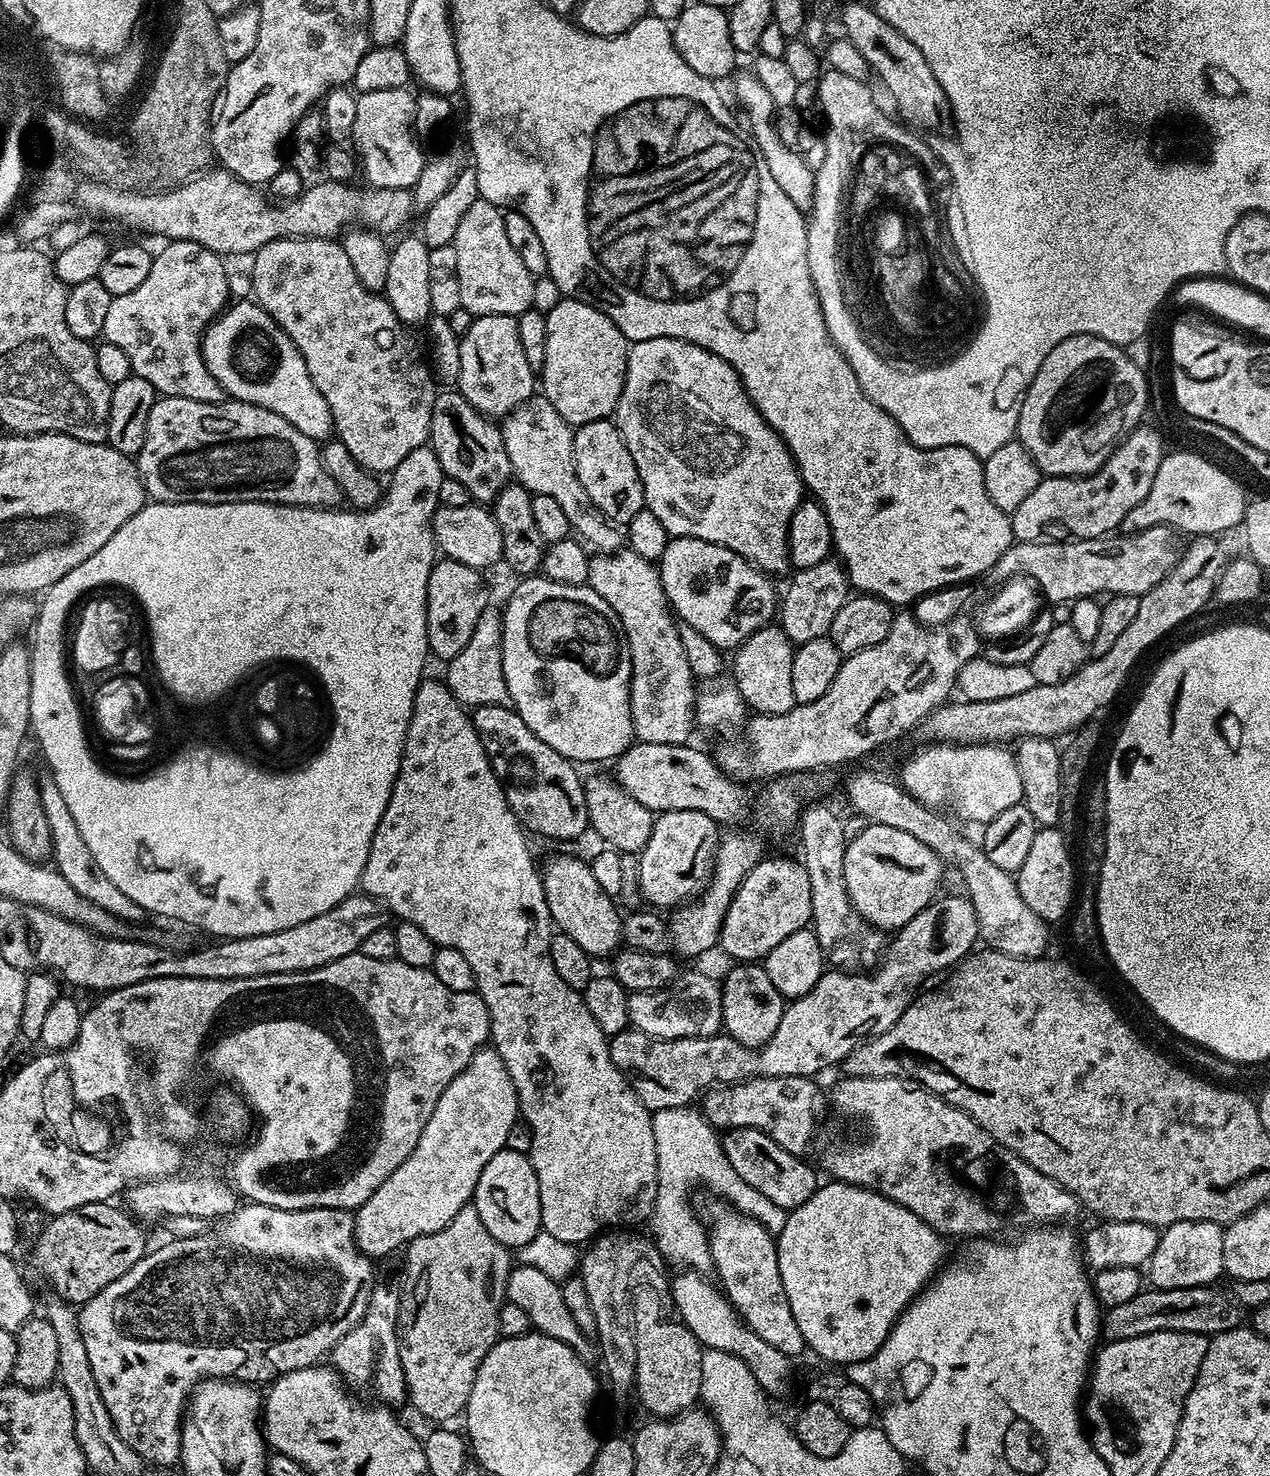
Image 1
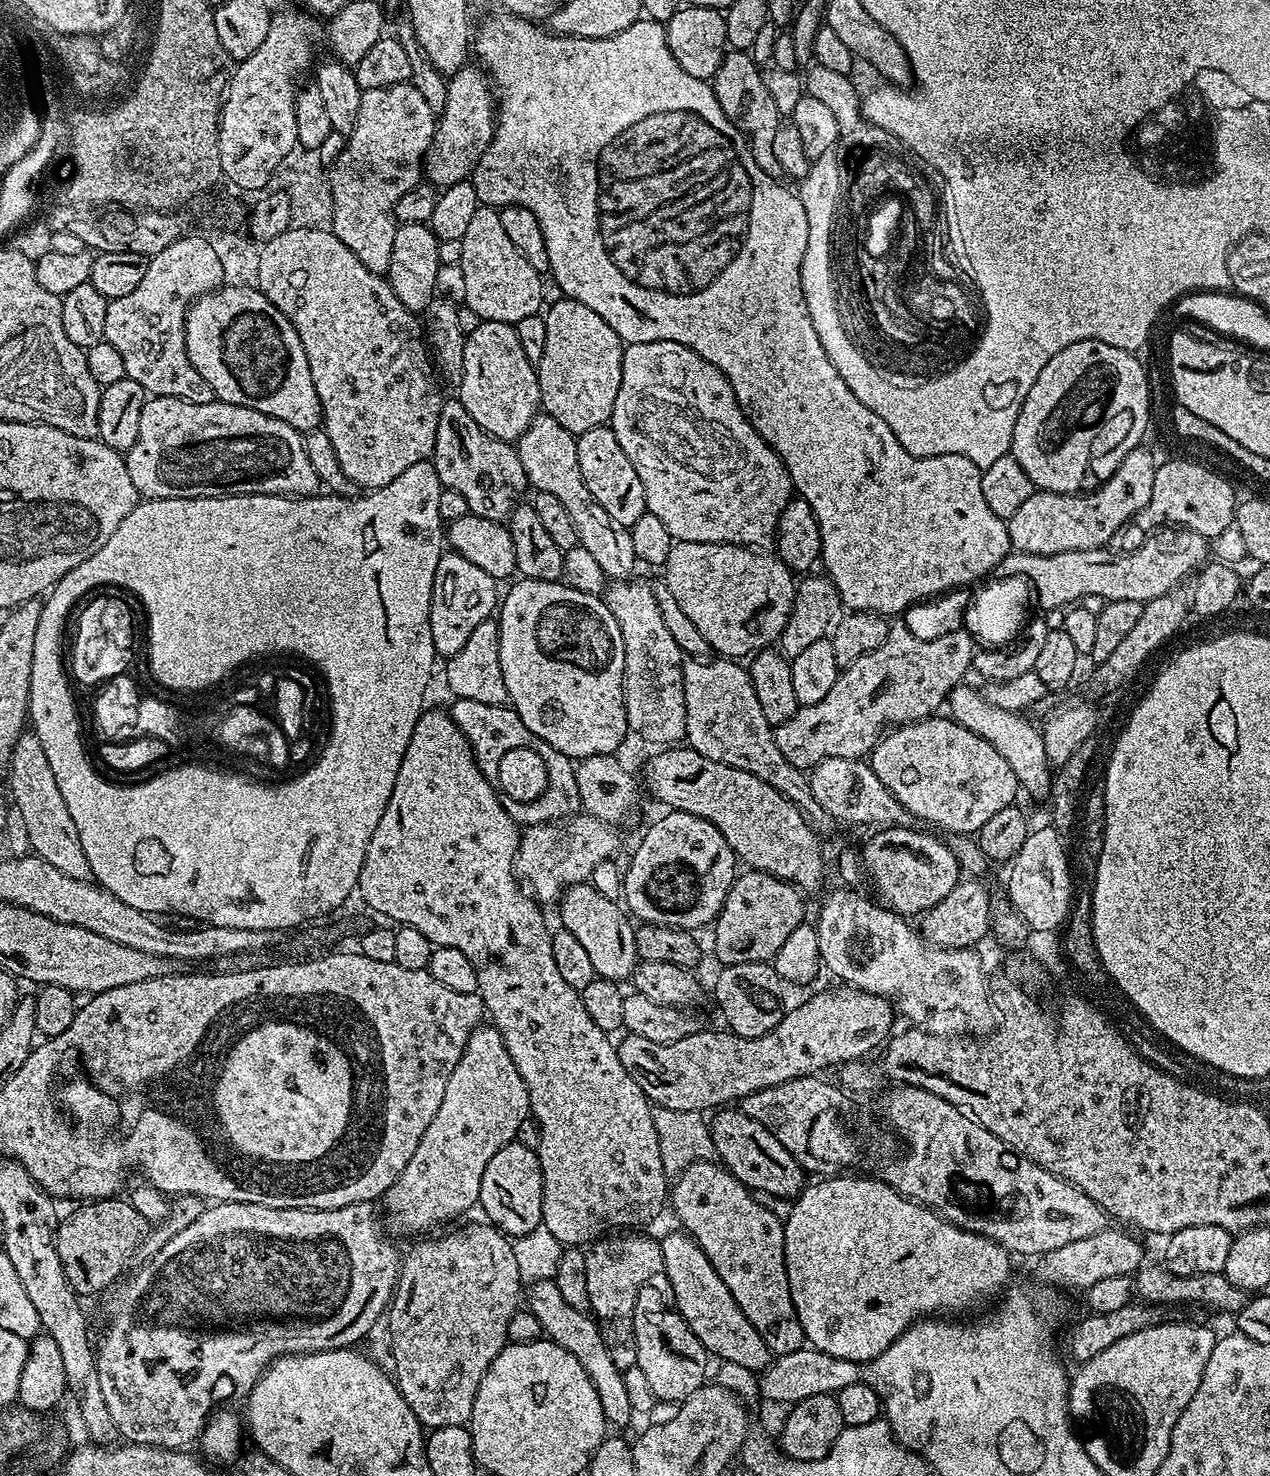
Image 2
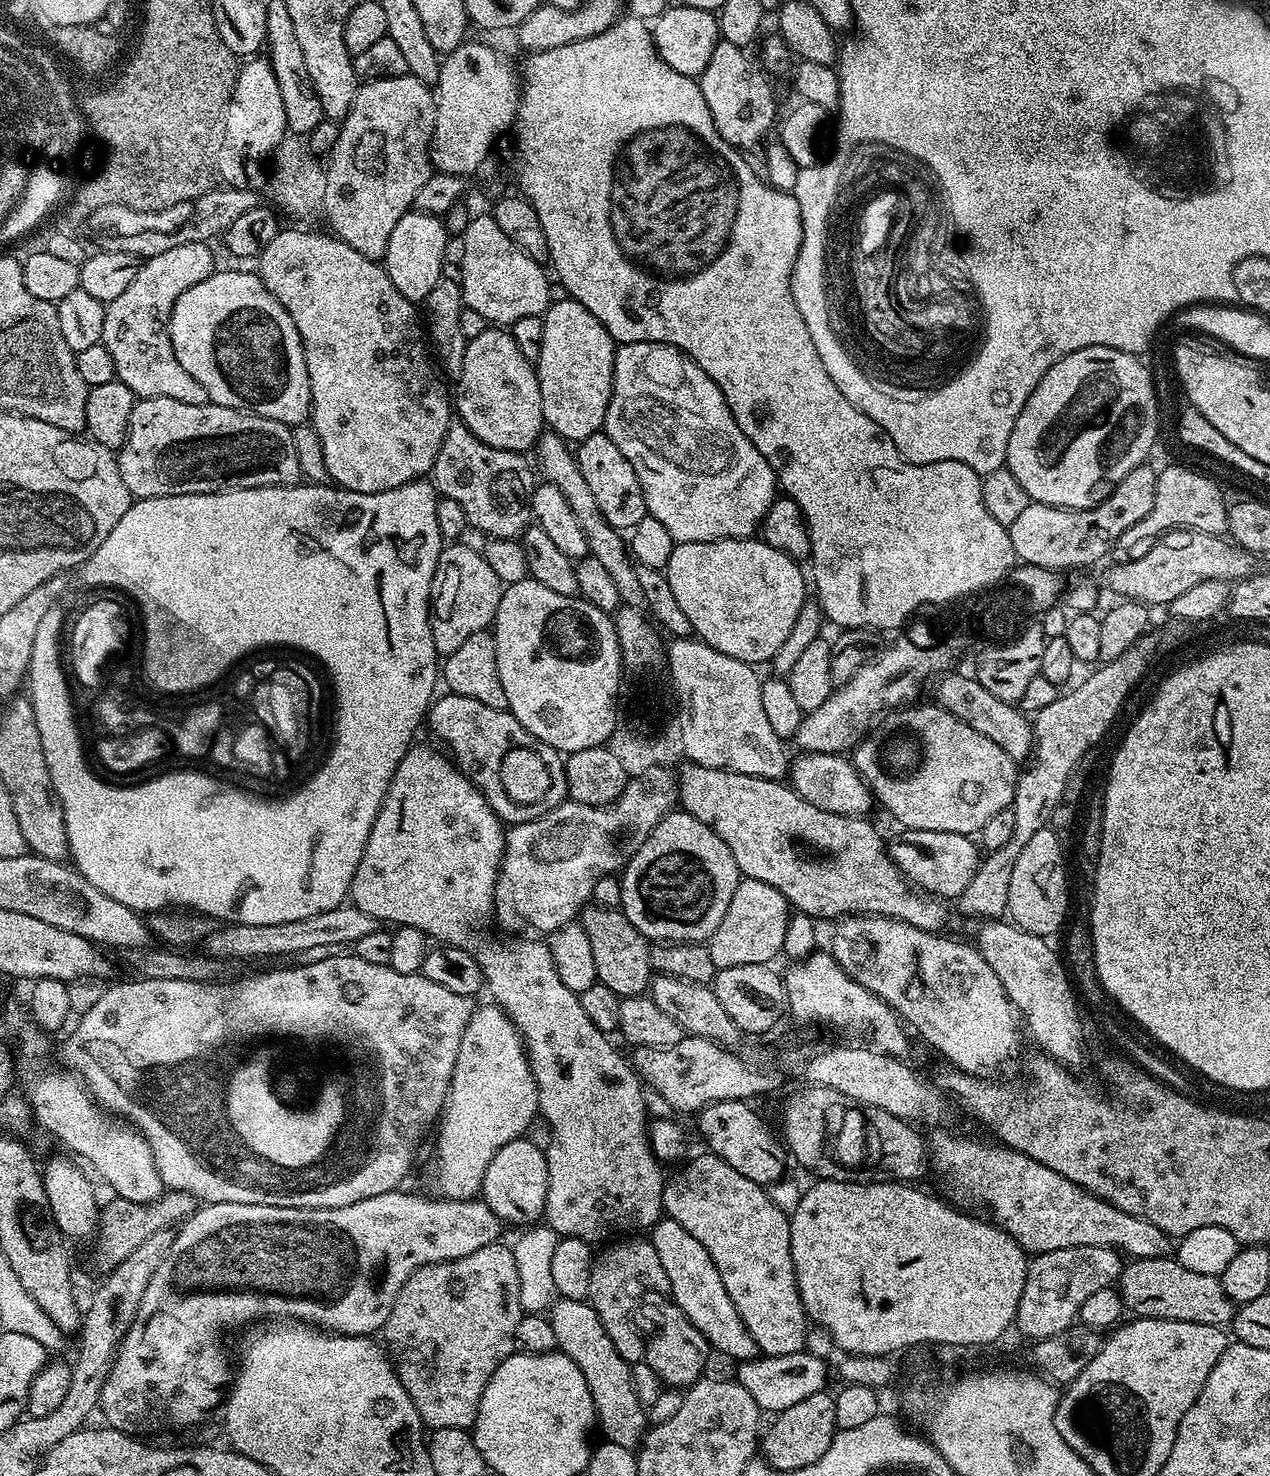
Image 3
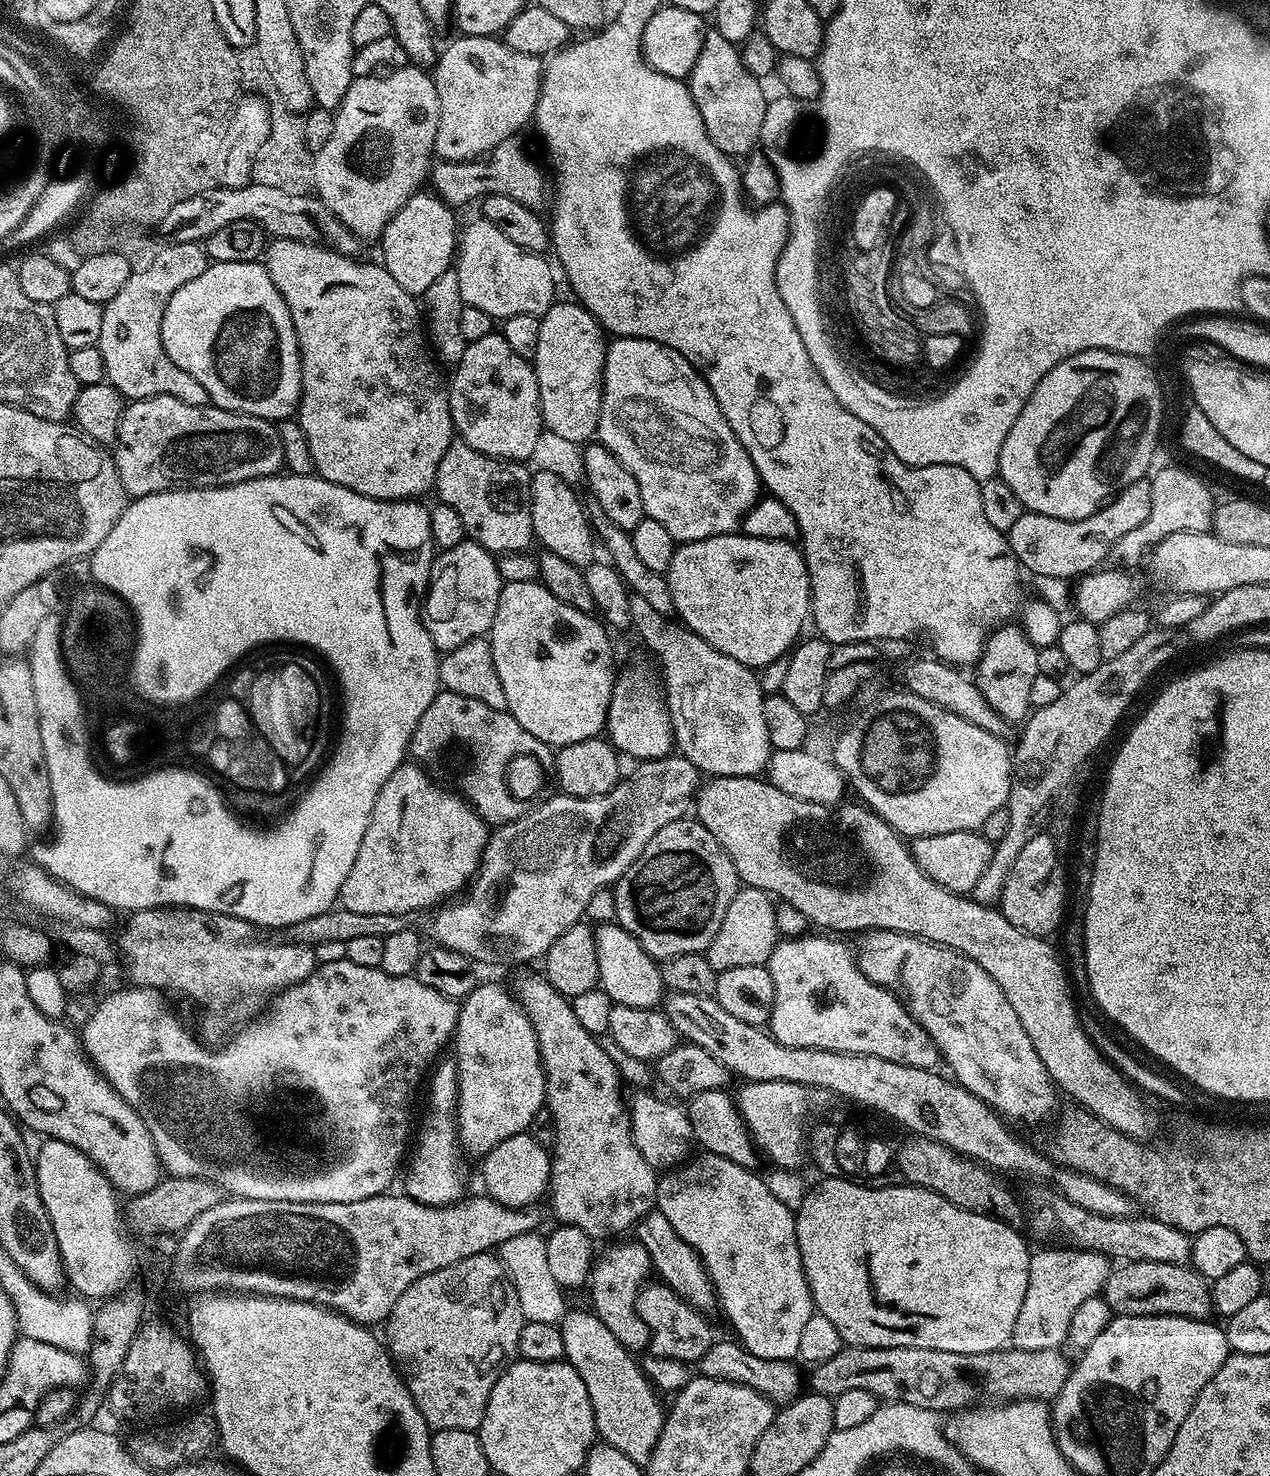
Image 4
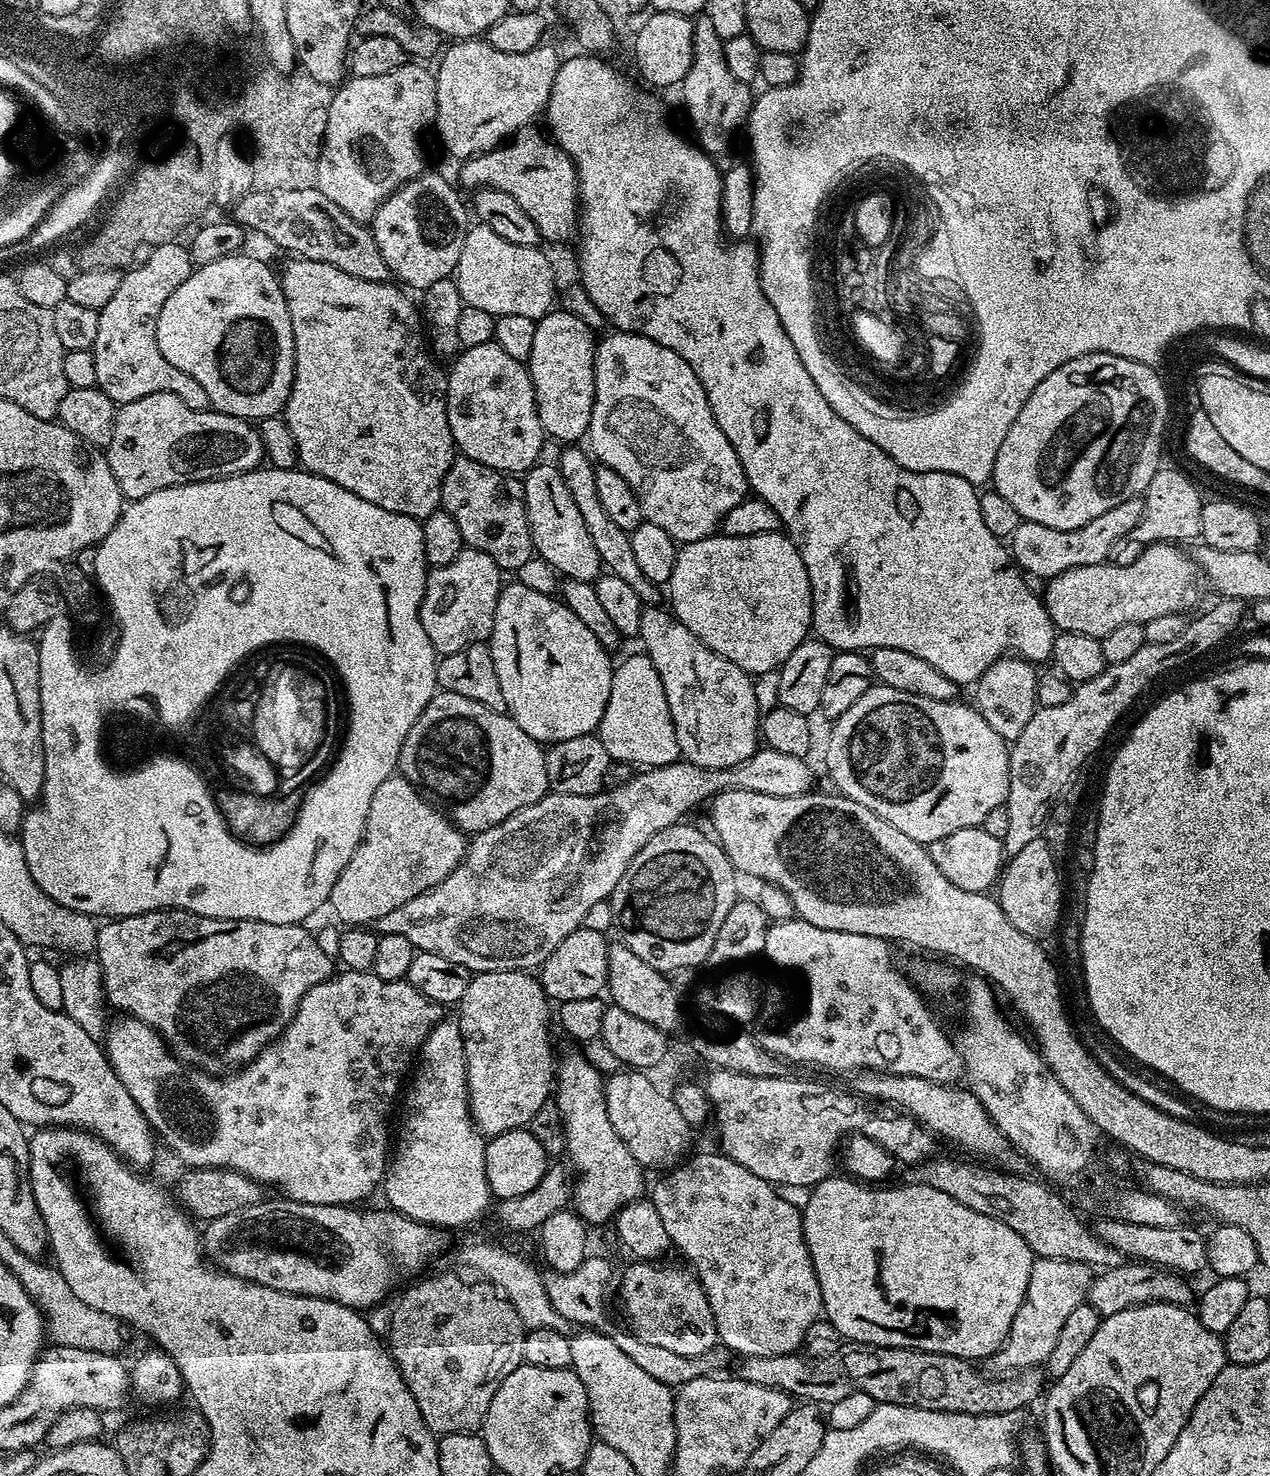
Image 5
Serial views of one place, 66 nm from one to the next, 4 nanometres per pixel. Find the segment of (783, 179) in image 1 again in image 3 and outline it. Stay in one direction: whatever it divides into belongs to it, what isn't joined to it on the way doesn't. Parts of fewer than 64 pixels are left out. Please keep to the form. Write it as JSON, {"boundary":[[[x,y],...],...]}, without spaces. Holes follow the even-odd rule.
{"boundary":[[[719,40],[714,46],[714,54],[710,54],[710,62],[706,62],[706,70],[698,77],[698,83],[702,90],[702,98],[706,98],[706,106],[710,106],[710,114],[714,118],[714,126],[718,126],[718,132],[726,142],[730,142],[735,148],[749,150],[765,143],[768,131],[772,128],[772,119],[776,116],[776,96],[772,93],[769,77],[755,59],[748,57],[745,49],[734,46],[734,42]]]}

